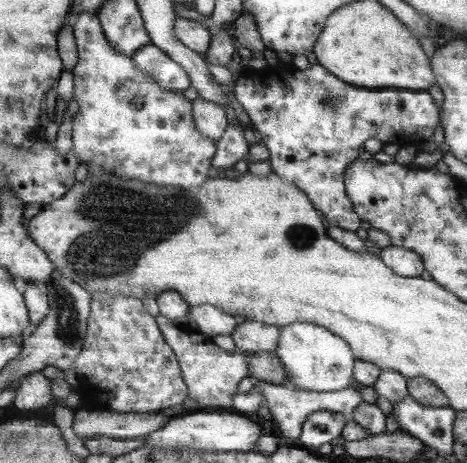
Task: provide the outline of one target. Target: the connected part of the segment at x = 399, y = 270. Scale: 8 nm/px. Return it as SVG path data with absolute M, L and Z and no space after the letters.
M387 246L380 249L378 256L396 276L419 277L423 270L423 259L419 253L401 246Z

